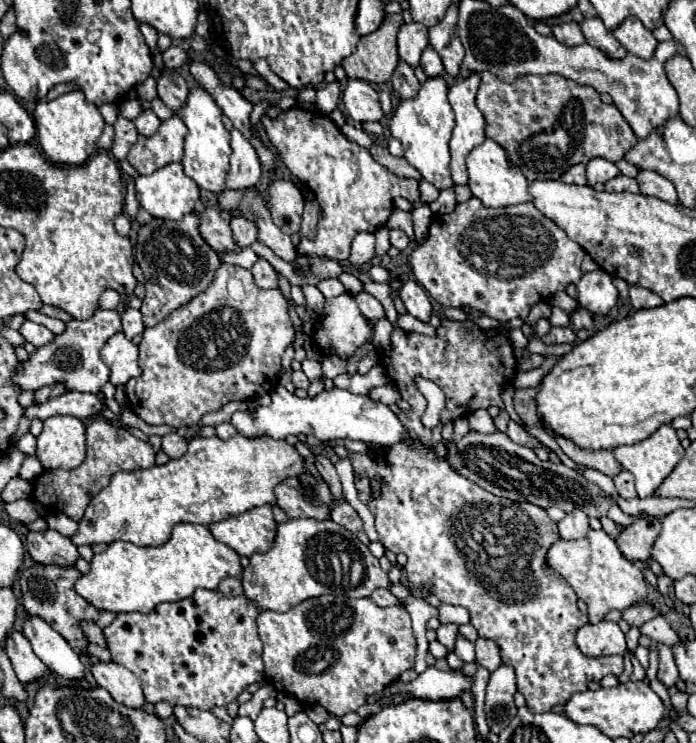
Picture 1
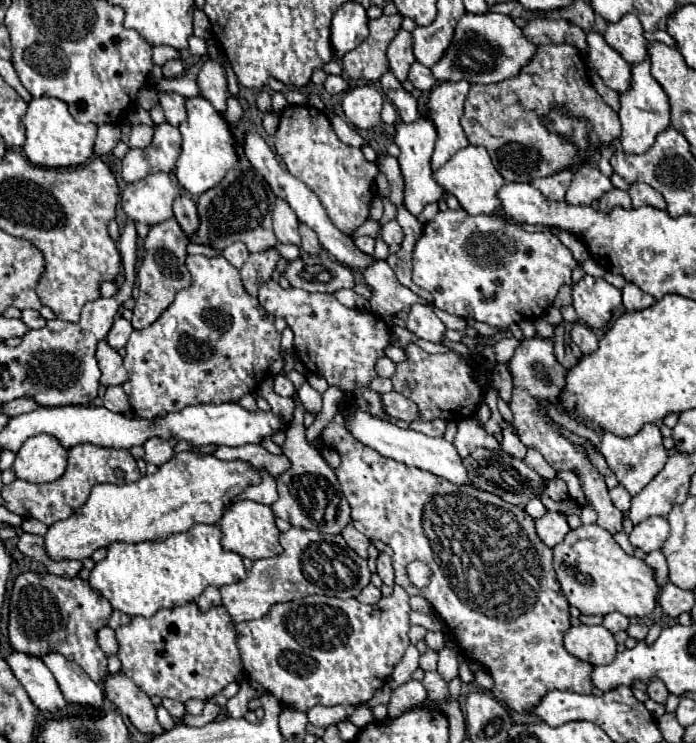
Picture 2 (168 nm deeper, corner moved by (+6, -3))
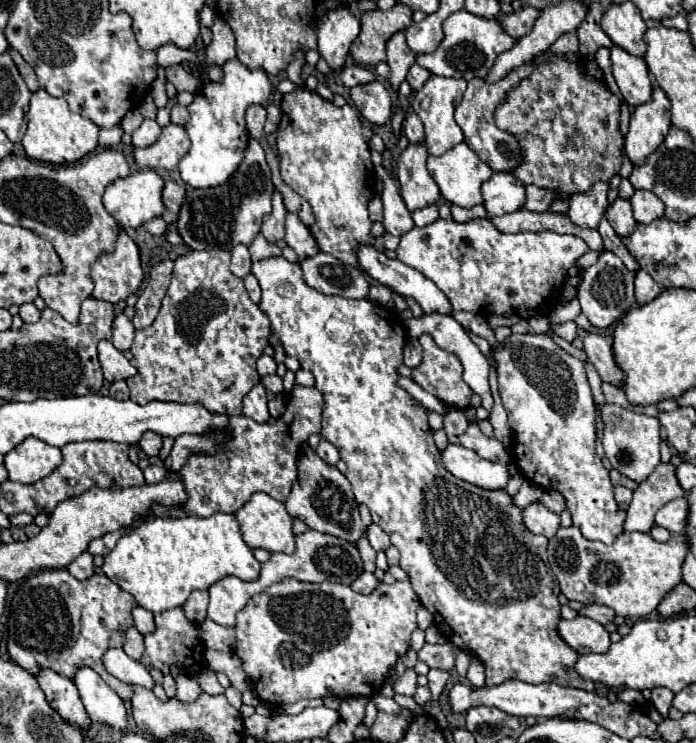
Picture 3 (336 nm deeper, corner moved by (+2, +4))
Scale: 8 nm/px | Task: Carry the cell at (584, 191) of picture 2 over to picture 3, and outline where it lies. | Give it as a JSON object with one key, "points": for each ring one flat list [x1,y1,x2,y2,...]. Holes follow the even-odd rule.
{"points":[[596,181,588,191,574,193,568,199,568,215,580,227,598,227,600,217,608,205,608,189,610,185,604,181]]}

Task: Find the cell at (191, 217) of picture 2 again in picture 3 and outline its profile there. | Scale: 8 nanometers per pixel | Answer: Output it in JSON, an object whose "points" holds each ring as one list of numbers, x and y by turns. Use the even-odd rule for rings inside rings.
{"points":[[168,179,166,185,164,185,164,191,162,191,162,199,164,199,166,209,172,211,174,215,178,215,180,213,180,207,184,205,186,191,184,191,184,187,180,187,178,183,174,183,172,179]]}

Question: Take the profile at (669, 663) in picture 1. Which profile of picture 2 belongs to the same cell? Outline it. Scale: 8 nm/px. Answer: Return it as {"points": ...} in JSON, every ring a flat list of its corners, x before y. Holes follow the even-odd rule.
{"points":[[652,680,648,684,648,696,650,696,650,700,654,700,658,704,664,704,666,698,668,698,668,690,660,680]]}

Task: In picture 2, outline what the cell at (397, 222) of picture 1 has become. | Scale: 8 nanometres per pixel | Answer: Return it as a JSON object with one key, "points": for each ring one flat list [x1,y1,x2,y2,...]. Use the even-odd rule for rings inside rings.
{"points":[[366,220,358,230,354,230,350,236,352,238,358,238,358,236,372,236,372,238,376,238,378,236,378,232,380,232,380,224,378,222,374,222,374,220]]}

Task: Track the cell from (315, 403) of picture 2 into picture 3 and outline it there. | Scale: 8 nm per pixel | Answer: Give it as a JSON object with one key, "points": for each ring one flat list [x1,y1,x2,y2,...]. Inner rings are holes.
{"points":[[320,439,318,447,316,447,316,453,318,453,322,459,330,461,330,465,336,465,336,463,338,463,338,459,340,459,338,449,336,449,330,441,326,441,326,439]]}

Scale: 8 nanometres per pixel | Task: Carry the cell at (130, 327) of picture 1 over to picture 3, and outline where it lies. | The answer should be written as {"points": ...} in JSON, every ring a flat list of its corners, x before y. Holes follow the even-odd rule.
{"points":[[124,313,116,315,116,319,112,323,112,345,118,351,126,351,126,349,130,349,132,341,134,341,134,325,132,325,132,321]]}

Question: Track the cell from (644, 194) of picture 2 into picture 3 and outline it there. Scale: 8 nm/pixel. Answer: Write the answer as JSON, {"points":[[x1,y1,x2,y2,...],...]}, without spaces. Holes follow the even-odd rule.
{"points":[[638,189,632,197,630,197,632,209,634,209,634,219,638,223,650,223,654,221,654,217,662,217,664,215,664,203,658,195,654,195,652,191,644,191]]}

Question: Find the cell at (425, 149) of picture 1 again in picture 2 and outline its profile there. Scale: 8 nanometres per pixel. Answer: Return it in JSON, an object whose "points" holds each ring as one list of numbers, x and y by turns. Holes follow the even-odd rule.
{"points":[[420,116,420,120,416,120,414,124,398,124,394,132,394,142,400,148,398,162,400,162,400,172,404,178,404,206,408,208,410,214,418,216,426,204,438,202,444,196,444,190,432,178,432,168,430,168,430,156,436,144,436,128,426,116]]}

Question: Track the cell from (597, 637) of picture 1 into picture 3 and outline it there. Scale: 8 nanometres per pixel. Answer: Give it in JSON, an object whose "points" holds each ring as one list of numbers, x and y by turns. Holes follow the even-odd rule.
{"points":[[578,615,572,621,562,619,558,625,558,633,580,655,606,653,612,645,610,633,604,629,604,625,584,615]]}

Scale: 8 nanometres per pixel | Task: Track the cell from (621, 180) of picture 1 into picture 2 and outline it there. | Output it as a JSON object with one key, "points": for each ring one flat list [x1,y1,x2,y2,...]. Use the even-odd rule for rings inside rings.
{"points":[[614,188,608,194,604,194,600,198,600,202,598,202,598,208,602,208,602,212,606,212,606,208,616,208,616,206,620,206,620,208,632,208,628,192,622,192,622,190]]}

